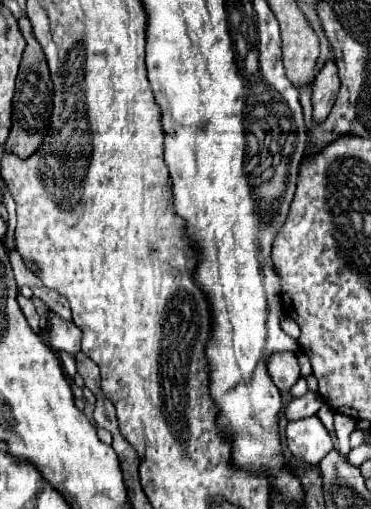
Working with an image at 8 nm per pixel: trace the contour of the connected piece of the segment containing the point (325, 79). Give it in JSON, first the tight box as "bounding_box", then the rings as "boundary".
{"bounding_box":[311,61,339,123],"boundary":[[[327,61],[325,67],[319,71],[315,85],[313,85],[313,97],[311,97],[313,121],[323,123],[327,119],[327,115],[335,103],[337,91],[339,91],[339,75],[337,75],[335,63]]]}

